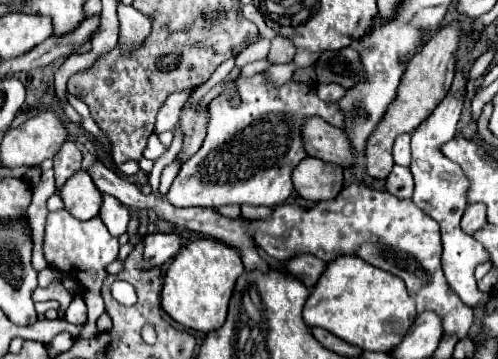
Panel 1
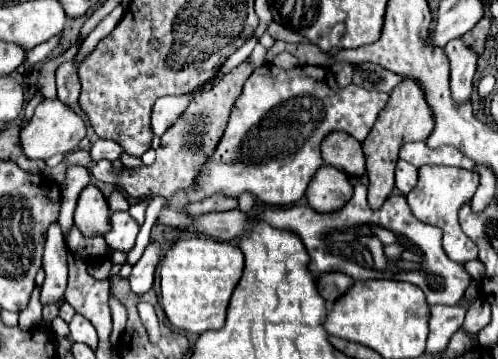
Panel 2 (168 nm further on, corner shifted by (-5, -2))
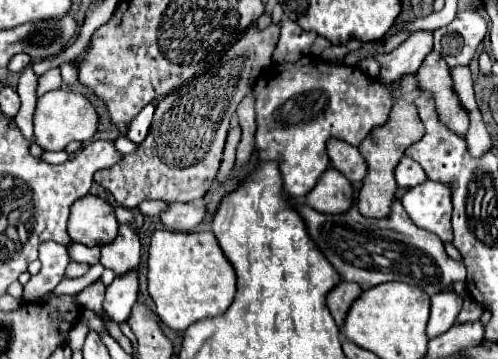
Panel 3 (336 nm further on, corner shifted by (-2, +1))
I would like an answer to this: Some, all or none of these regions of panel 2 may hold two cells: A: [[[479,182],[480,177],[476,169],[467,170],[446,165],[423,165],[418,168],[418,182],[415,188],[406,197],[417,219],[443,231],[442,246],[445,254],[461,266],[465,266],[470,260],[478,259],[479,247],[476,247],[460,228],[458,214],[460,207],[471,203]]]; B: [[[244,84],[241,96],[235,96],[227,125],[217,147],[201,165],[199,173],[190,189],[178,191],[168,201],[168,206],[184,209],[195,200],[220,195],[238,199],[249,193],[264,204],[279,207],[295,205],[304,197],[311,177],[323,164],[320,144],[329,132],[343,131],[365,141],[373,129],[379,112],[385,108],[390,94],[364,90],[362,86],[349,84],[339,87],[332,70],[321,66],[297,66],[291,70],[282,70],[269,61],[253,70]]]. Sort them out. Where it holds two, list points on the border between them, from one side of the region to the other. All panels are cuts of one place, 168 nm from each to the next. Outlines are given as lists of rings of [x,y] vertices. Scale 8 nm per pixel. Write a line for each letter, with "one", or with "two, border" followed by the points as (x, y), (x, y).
A: one
B: one

